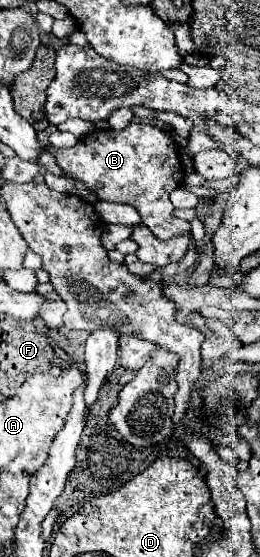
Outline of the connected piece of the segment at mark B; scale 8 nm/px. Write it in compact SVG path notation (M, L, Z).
M129 123L125 129L99 129L79 139L75 147L57 149L47 145L63 173L81 181L101 201L129 203L137 207L143 223L159 237L171 239L191 231L191 223L173 215L175 207L169 201L169 193L183 185L185 173L179 161L179 145L169 133L159 127Z

